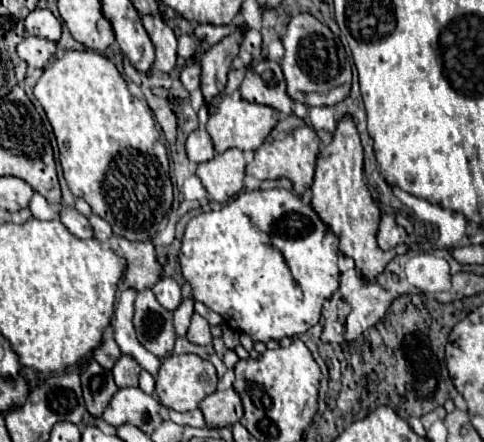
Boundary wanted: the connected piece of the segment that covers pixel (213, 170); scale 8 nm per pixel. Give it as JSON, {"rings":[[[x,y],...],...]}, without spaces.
{"rings":[[[227,149],[225,153],[215,155],[211,161],[199,163],[195,173],[209,197],[217,203],[225,203],[243,189],[245,155],[239,149]]]}

